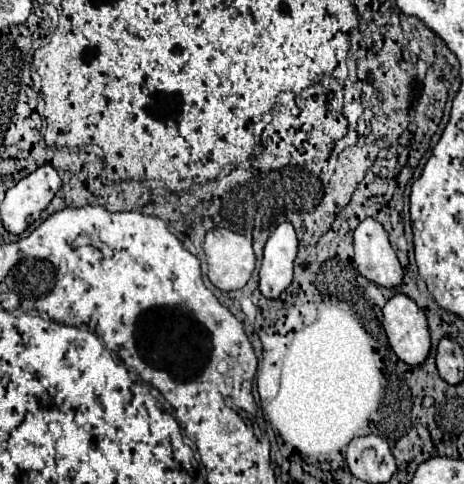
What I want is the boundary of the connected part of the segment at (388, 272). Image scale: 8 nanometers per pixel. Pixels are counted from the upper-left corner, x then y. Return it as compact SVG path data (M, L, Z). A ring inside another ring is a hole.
M372 218L360 222L354 230L354 252L358 272L370 282L384 288L396 288L402 284L404 272L382 224Z

